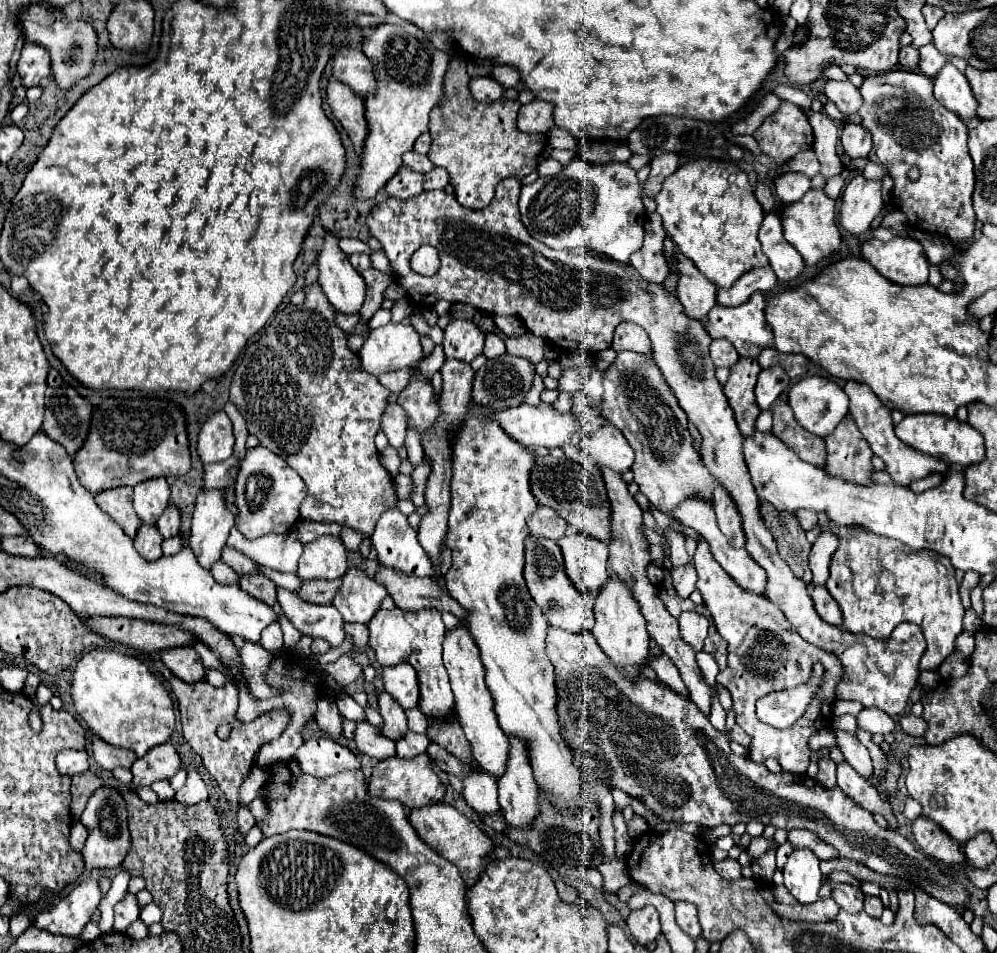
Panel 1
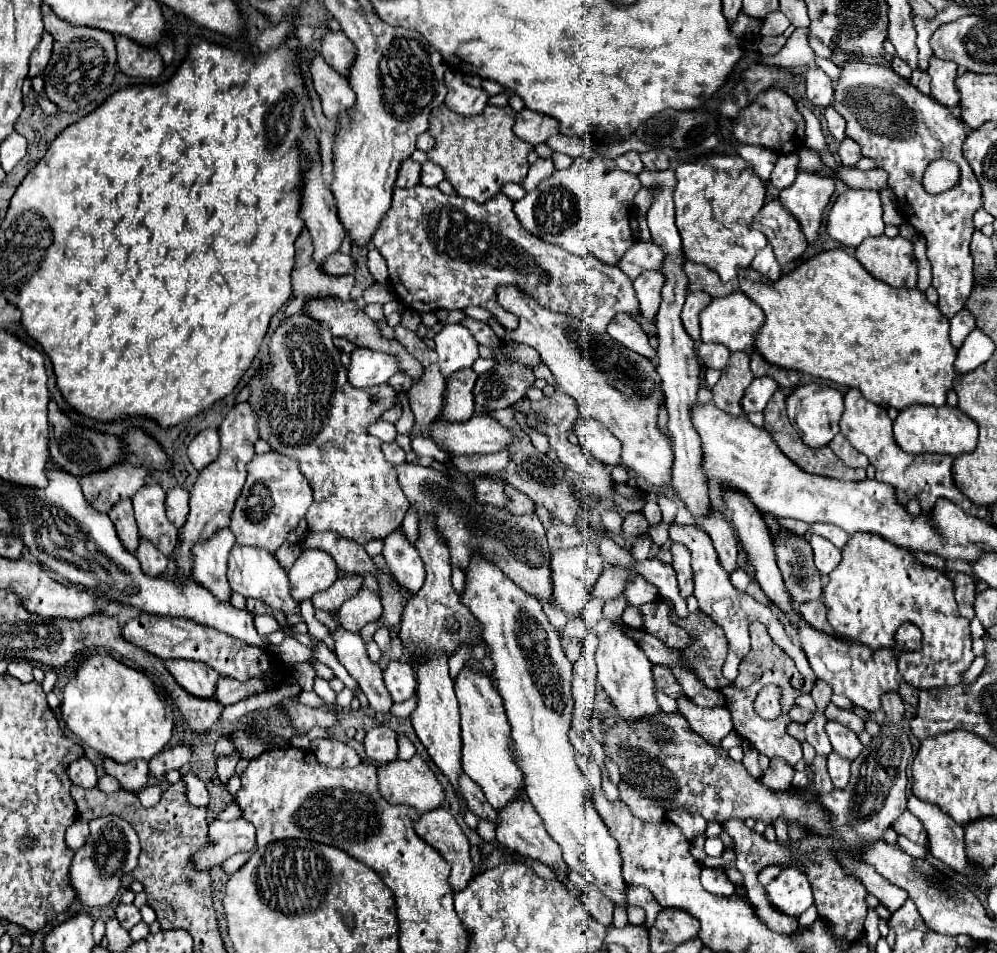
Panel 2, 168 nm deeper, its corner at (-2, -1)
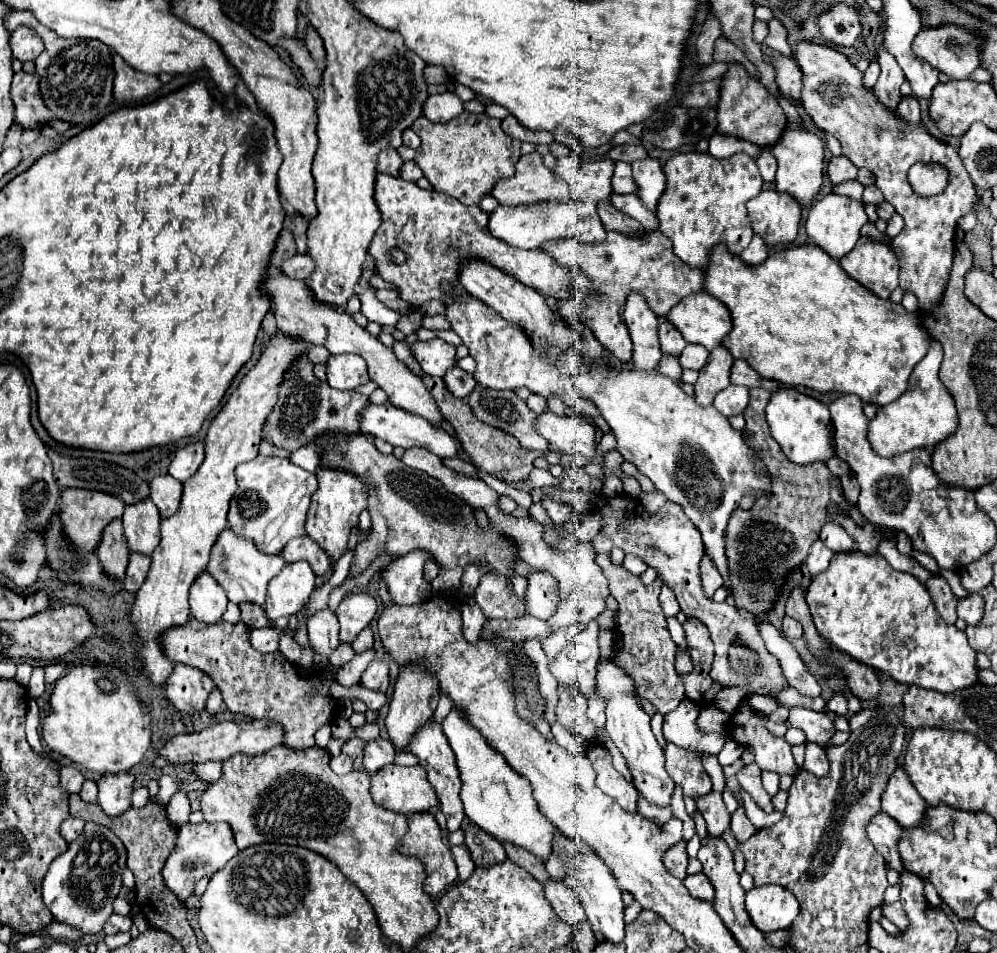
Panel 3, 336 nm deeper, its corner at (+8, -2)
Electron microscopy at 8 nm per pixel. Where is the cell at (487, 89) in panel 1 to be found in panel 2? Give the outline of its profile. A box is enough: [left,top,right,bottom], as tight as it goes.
[445,68,489,114]

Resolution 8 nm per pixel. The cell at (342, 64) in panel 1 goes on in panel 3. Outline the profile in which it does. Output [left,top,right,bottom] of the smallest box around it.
[305,27,325,61]

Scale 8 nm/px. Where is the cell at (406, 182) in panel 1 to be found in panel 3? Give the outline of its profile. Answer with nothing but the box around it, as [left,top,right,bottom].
[377,147,401,175]

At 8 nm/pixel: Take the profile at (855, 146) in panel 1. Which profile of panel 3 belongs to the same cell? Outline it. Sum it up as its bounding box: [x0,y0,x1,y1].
[827,155,857,187]

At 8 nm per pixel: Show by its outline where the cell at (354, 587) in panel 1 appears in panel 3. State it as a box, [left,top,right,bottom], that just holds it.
[337,591,377,643]

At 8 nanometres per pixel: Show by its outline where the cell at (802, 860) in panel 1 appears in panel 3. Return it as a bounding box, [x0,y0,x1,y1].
[747,885,799,935]

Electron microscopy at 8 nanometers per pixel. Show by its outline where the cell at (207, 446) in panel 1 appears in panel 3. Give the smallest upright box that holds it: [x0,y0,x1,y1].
[169,441,205,483]

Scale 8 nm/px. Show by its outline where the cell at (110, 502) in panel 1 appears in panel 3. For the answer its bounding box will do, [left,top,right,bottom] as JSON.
[97,519,129,579]

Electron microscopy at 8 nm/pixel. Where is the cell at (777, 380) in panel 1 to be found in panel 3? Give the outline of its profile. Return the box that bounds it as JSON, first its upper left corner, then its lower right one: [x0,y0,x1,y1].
[713,385,749,417]

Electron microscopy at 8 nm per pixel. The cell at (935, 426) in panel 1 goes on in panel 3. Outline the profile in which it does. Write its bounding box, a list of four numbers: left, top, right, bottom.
[867,341,957,457]

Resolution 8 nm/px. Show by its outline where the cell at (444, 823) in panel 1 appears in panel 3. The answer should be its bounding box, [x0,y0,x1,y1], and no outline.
[399,813,457,897]

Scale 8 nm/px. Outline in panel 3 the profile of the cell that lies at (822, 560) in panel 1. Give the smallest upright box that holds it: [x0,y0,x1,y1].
[807,541,833,575]

